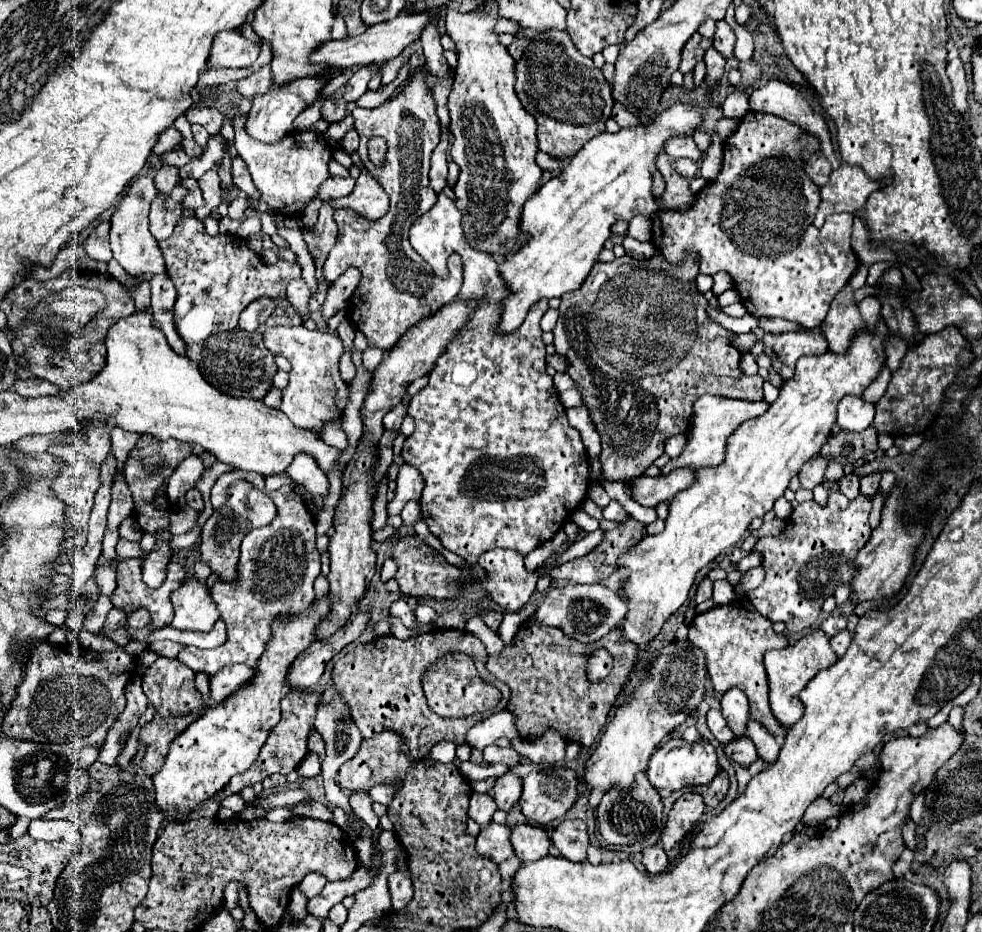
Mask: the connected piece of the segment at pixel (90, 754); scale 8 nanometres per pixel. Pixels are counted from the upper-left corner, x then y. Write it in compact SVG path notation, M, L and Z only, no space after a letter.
M88 746L88 748L82 748L82 752L80 752L82 768L88 770L90 764L94 764L94 762L98 760L98 754L100 754L100 746Z

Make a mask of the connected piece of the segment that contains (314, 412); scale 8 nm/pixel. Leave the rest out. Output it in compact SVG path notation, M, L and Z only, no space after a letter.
M270 326L264 330L264 346L275 356L280 354L292 364L290 384L284 390L280 410L298 428L322 428L328 420L342 420L344 406L348 404L350 388L340 376L338 360L344 352L342 340L334 332L308 330L304 326Z

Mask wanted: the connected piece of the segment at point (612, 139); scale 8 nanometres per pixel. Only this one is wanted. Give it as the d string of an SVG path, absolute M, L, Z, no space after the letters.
M678 102L648 126L622 128L618 134L598 134L582 146L558 176L536 190L530 202L524 204L520 219L520 230L531 238L498 266L510 290L500 302L500 334L518 330L530 306L538 300L560 298L564 292L578 290L590 274L604 240L610 236L610 226L616 220L632 220L636 214L650 218L658 210L656 198L652 196L652 172L656 172L654 158L664 150L666 138L688 134L700 122L702 114L698 106Z

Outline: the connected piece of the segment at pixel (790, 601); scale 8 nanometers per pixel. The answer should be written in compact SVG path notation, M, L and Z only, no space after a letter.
M836 490L830 492L826 506L818 506L814 500L798 504L780 536L760 538L754 548L762 554L762 568L766 570L762 586L746 592L756 610L772 622L784 622L788 632L814 626L824 600L834 594L834 586L840 582L852 584L854 556L870 538L870 508L872 502L866 496L848 500Z

